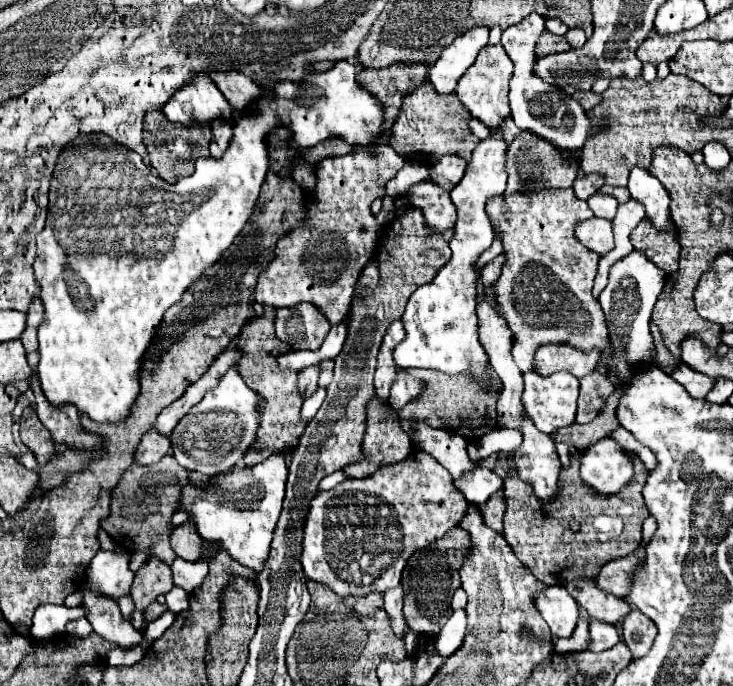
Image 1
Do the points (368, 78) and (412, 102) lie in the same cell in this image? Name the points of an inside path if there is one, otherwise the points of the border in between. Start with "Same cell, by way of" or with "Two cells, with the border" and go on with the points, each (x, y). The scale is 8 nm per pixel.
Two cells, with the border (384, 136), (393, 128), (399, 116), (403, 97), (415, 89), (417, 85), (424, 83), (424, 80), (428, 80)

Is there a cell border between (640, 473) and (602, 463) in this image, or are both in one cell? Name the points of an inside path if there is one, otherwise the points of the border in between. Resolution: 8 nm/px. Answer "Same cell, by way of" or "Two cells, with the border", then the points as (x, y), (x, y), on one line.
Two cells, with the border (585, 450), (586, 452), (580, 458), (580, 474), (585, 487), (598, 492), (598, 494), (613, 494), (628, 485), (628, 482), (633, 478), (632, 459)

